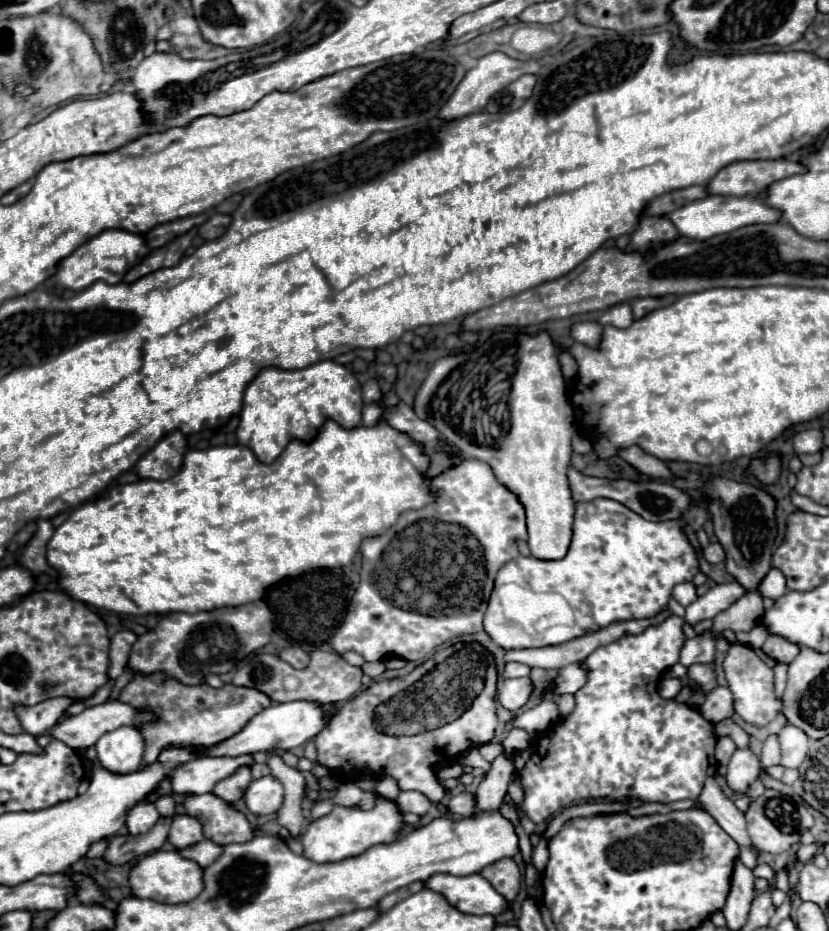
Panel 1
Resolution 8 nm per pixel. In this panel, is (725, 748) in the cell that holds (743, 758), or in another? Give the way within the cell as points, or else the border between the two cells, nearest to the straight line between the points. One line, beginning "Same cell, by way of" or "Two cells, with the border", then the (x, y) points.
Two cells, with the border (726, 767), (729, 763), (730, 757), (734, 754), (734, 751), (737, 748)

